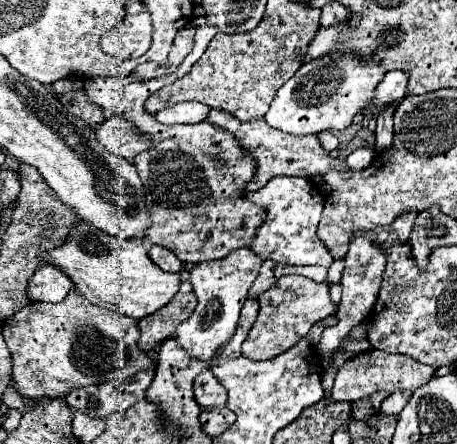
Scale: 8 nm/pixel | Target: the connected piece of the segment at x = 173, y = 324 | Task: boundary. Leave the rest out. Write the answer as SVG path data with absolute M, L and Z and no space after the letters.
M193 291L177 293L165 307L139 319L139 329L141 329L139 345L141 345L141 349L151 351L163 339L175 337L175 329L177 329L179 321L185 321L193 313L195 305L197 305L197 299L195 299Z

